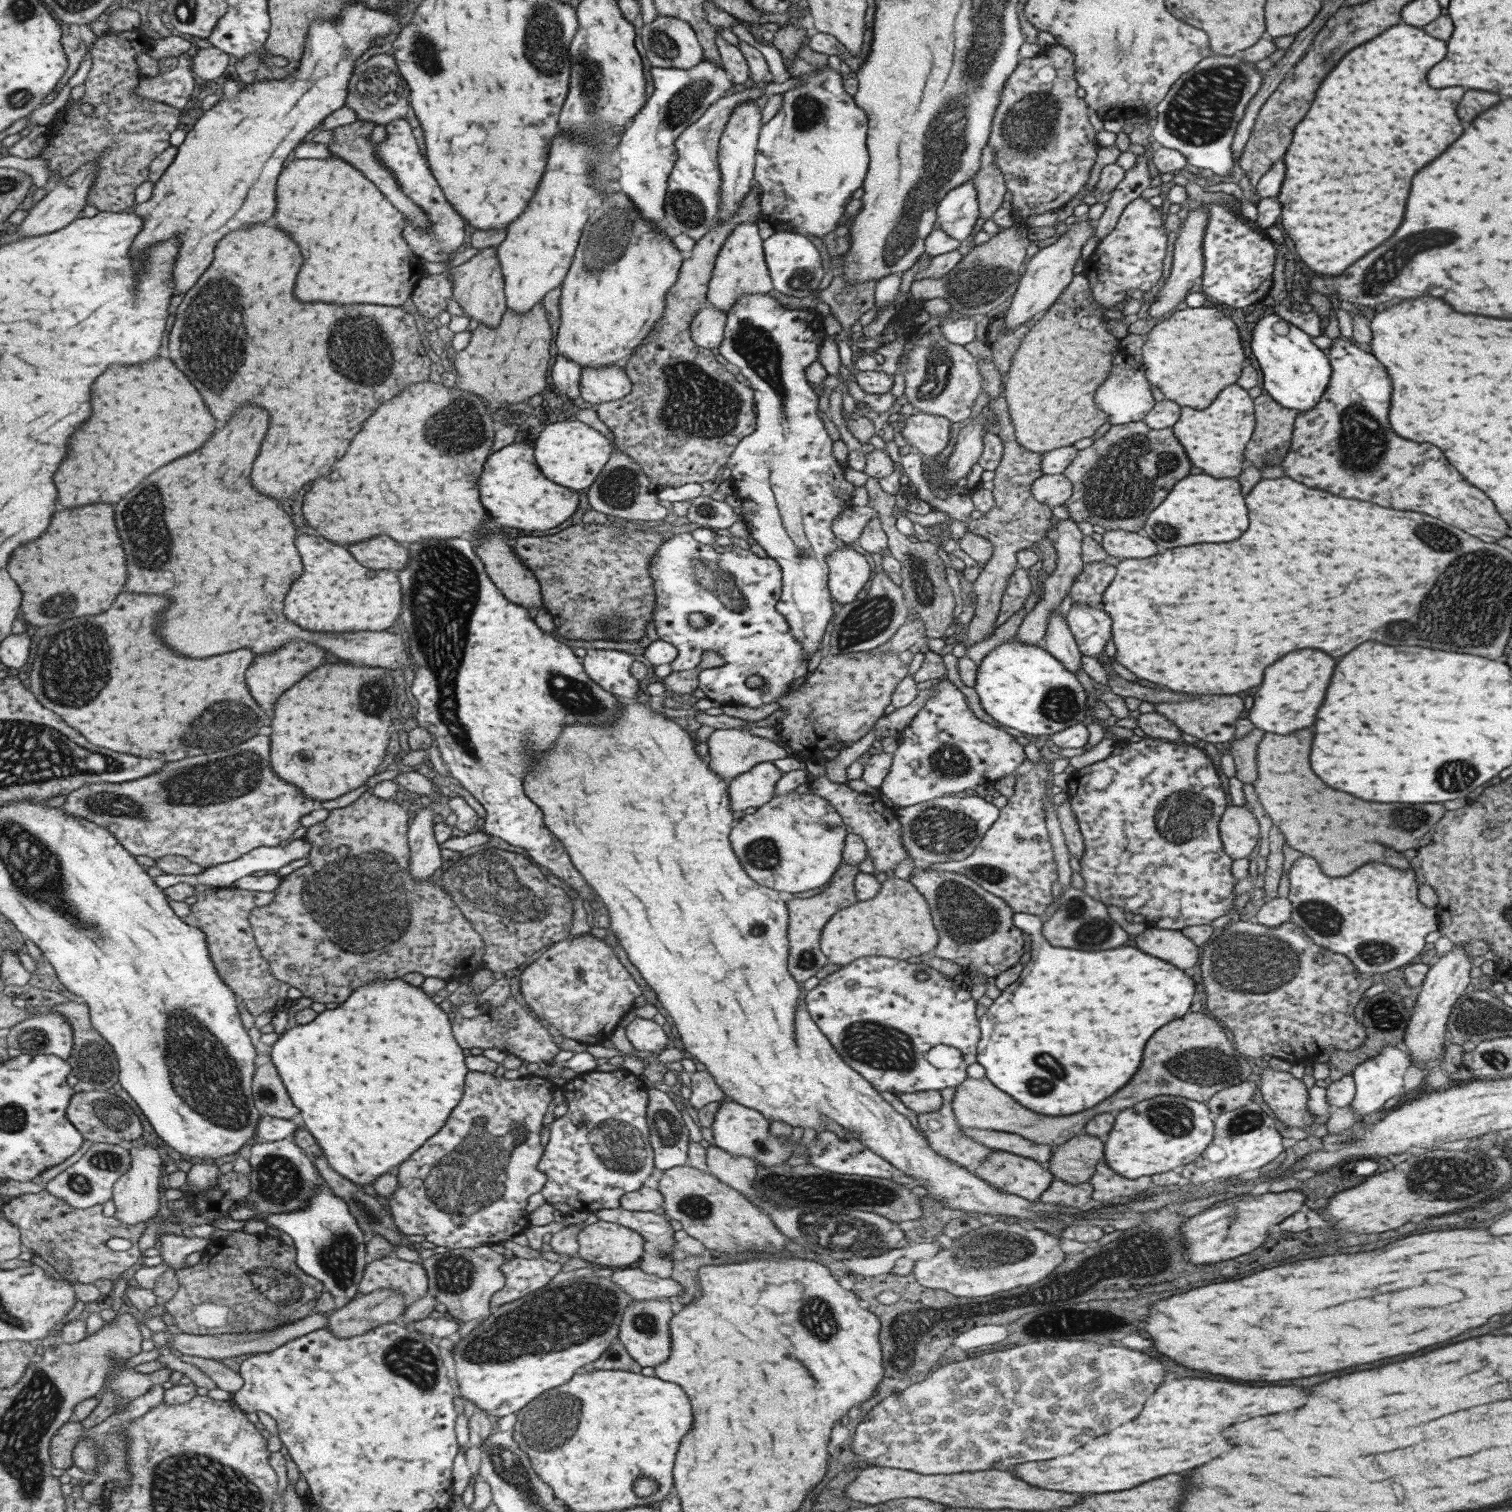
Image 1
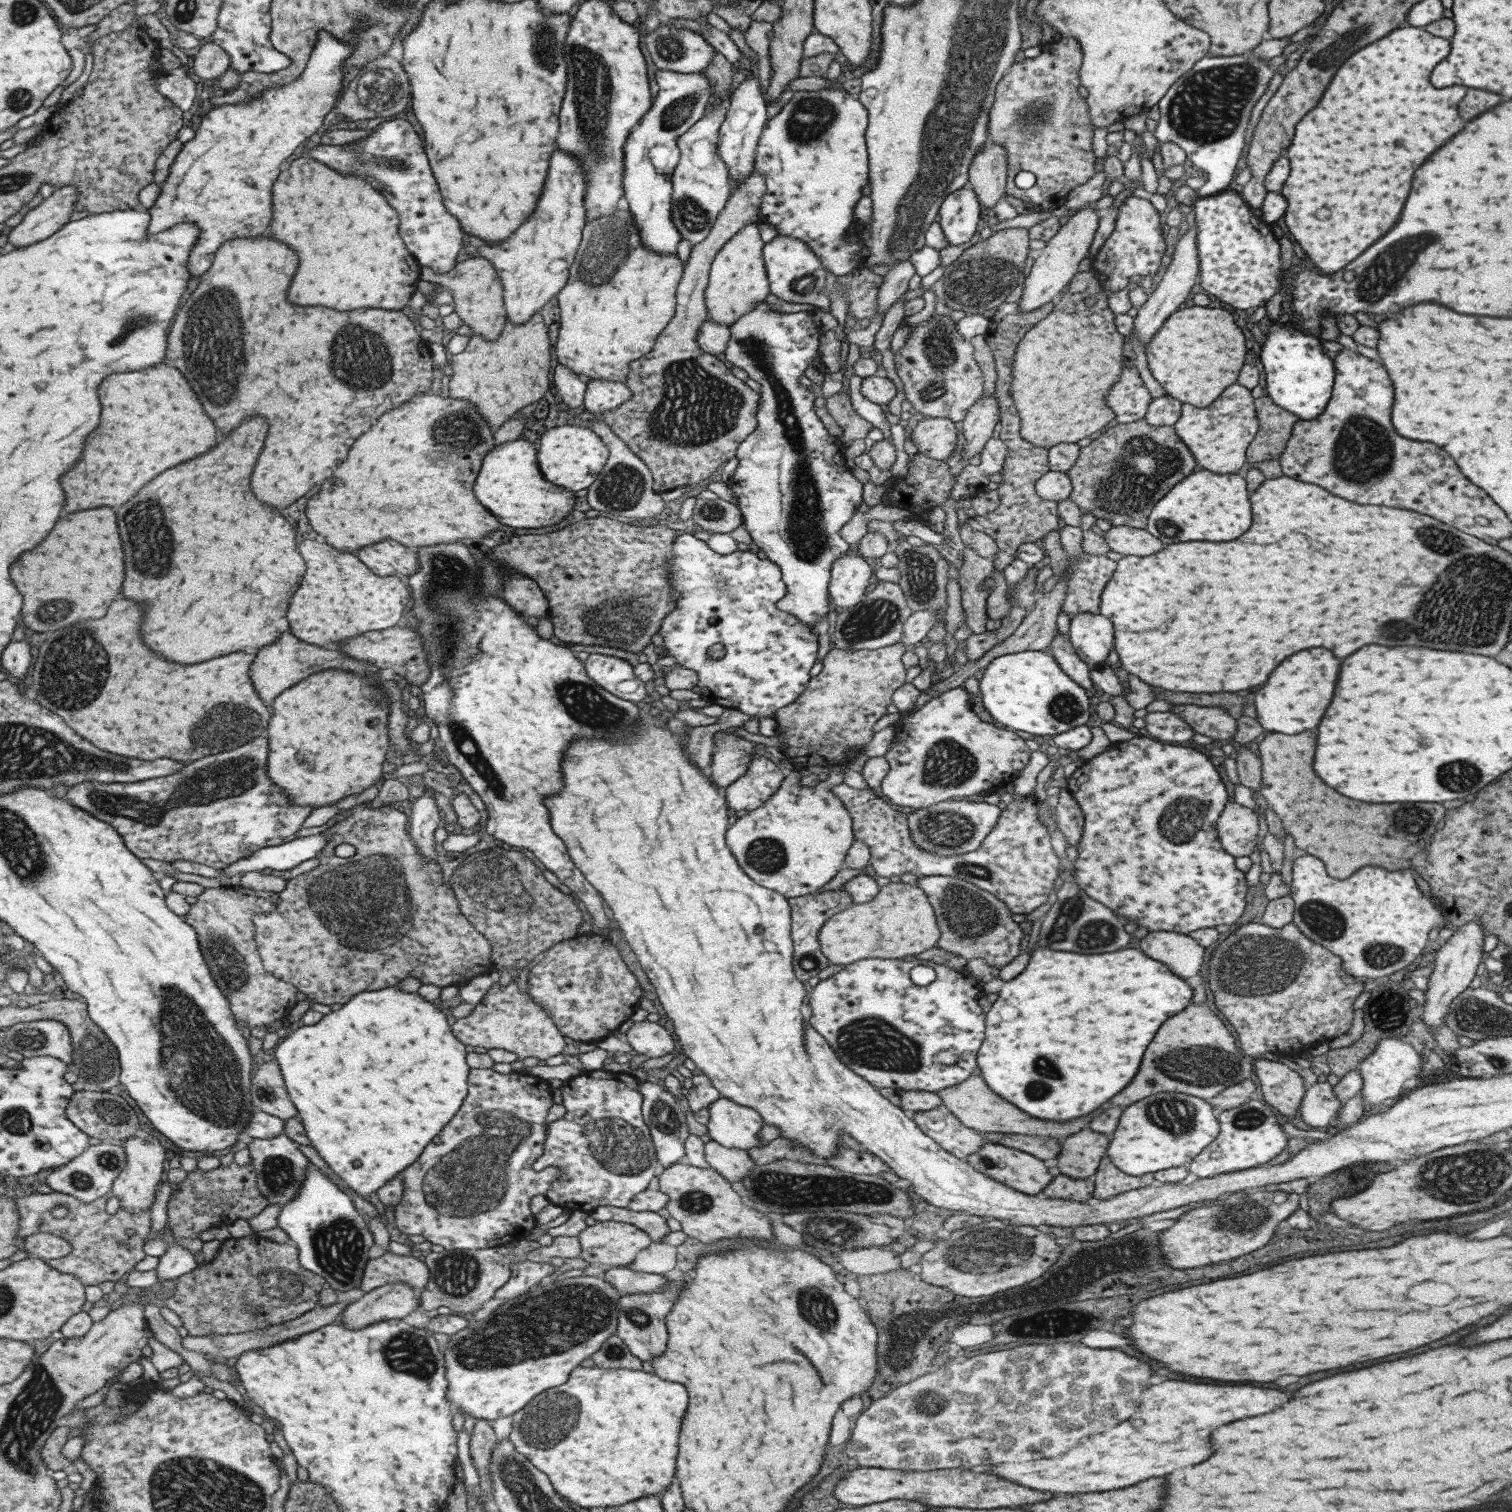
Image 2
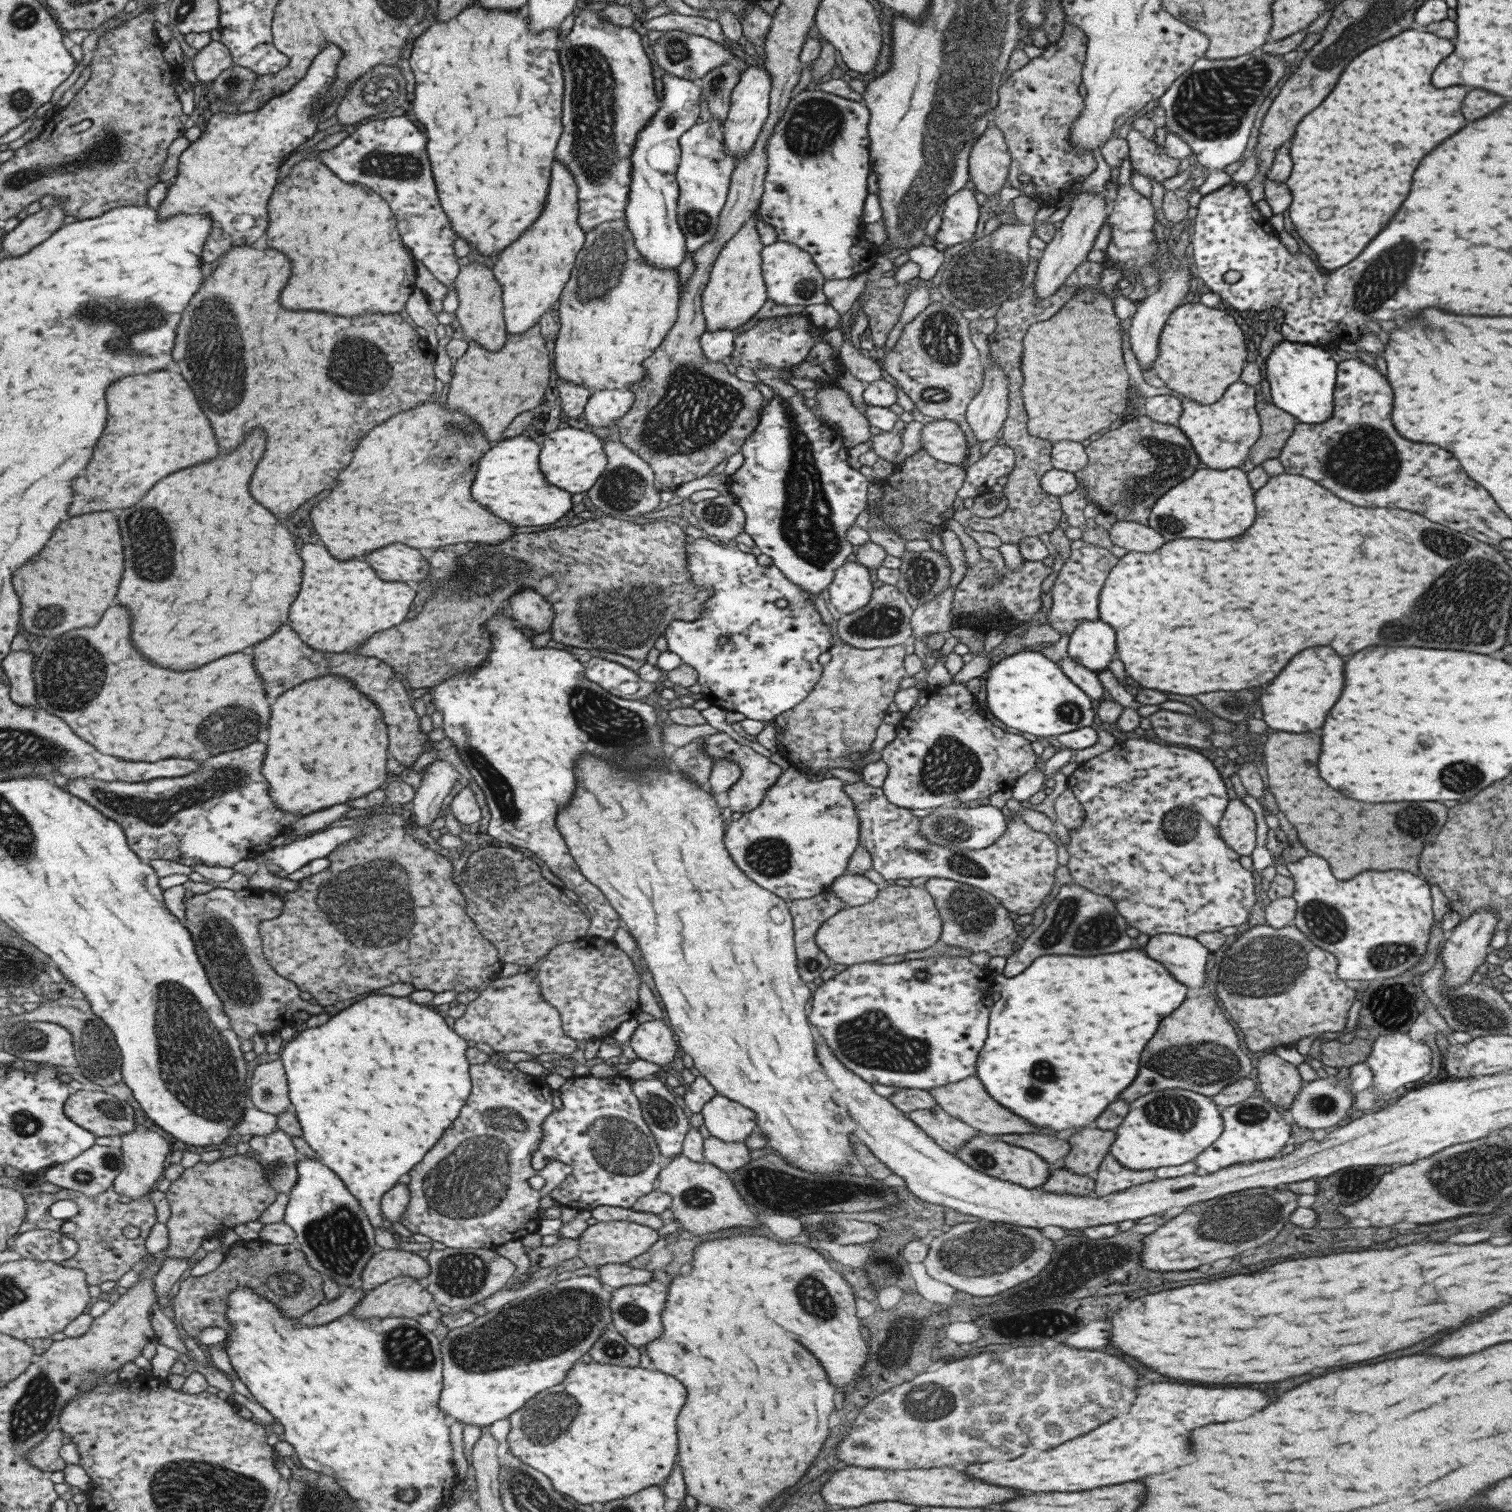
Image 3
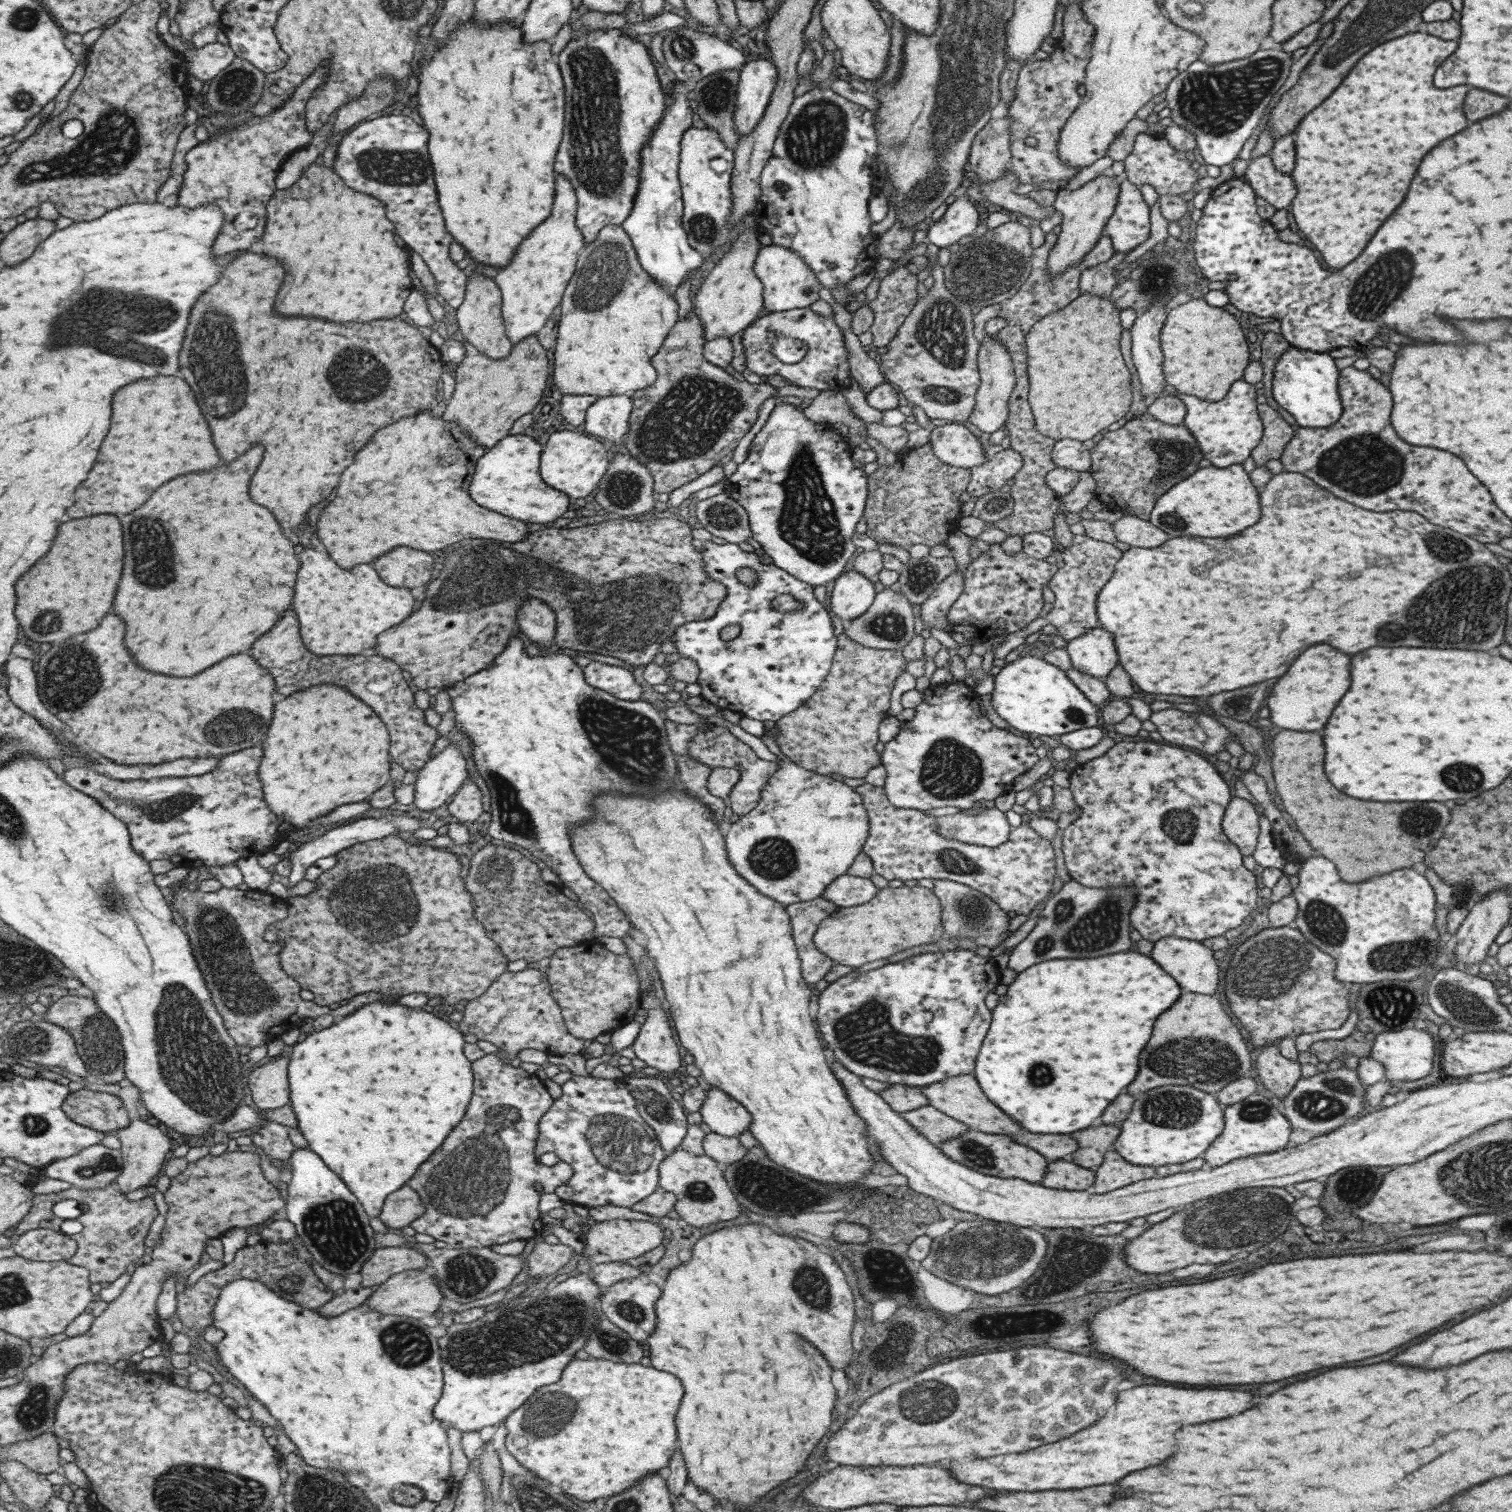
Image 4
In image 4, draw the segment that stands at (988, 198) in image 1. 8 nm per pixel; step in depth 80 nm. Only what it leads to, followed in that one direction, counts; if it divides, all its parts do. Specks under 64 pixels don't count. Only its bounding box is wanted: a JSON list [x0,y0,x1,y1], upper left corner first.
[968,116,1009,182]

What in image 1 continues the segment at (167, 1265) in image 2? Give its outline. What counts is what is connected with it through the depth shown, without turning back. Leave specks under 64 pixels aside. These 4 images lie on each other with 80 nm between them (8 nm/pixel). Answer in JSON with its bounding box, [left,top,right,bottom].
[160,1233,212,1273]

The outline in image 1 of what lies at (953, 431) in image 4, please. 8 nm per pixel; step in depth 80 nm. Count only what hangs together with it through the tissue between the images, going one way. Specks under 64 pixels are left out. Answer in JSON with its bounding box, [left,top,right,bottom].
[900,410,949,457]

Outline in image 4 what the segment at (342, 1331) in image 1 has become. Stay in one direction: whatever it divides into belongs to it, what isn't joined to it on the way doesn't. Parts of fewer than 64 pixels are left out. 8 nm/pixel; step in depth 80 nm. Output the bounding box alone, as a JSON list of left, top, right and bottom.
[364,1266,443,1319]

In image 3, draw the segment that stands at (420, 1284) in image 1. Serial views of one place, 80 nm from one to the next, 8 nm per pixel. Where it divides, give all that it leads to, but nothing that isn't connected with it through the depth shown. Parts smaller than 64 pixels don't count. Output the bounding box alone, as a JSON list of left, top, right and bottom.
[361,1248,429,1291]

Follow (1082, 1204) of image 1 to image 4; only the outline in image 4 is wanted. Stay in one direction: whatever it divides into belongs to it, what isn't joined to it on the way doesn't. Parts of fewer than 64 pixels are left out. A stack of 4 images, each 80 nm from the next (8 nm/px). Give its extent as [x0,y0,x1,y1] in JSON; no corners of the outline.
[1039,1158,1093,1190]

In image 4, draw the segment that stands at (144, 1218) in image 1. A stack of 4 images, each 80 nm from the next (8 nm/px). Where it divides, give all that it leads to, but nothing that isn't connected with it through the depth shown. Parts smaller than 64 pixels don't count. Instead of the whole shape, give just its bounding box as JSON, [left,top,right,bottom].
[115,1120,172,1193]

